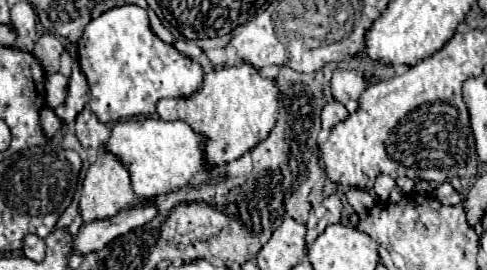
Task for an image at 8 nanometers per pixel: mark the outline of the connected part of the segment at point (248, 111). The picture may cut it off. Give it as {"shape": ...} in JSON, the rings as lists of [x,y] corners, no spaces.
{"shape":[[[241,62],[239,66],[223,66],[203,76],[203,88],[187,98],[163,98],[157,104],[163,120],[183,120],[207,138],[205,152],[209,166],[223,166],[237,160],[243,152],[265,140],[277,122],[279,88],[275,80],[261,76],[257,68]]]}

